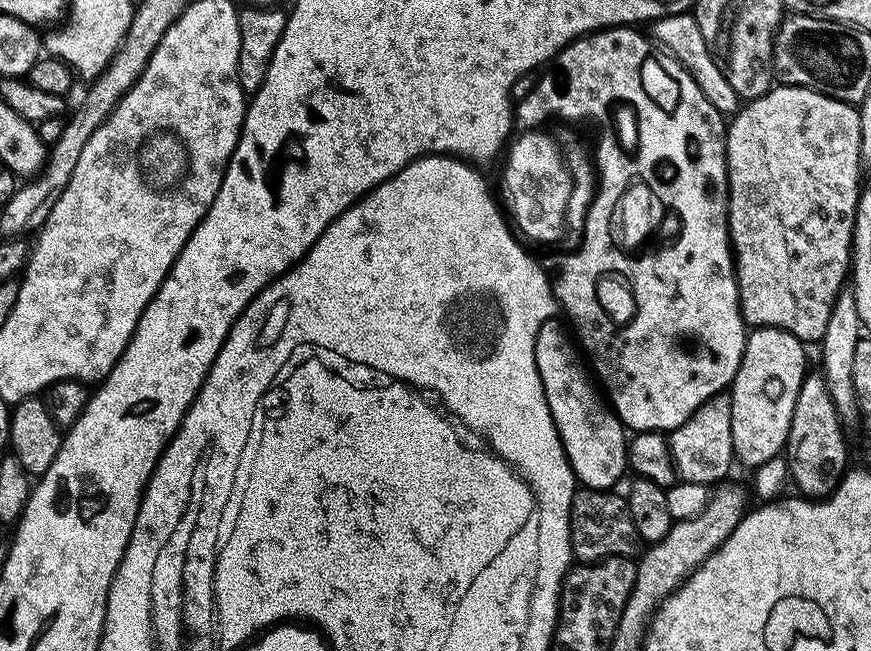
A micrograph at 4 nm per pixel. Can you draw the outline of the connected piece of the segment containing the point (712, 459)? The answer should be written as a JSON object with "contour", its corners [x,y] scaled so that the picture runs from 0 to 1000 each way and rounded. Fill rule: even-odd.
{"contour":[[[836,605],[811,618],[769,670],[772,708],[776,711],[777,733],[786,743],[827,747],[837,736],[840,717],[846,717],[843,691],[843,624]]]}

